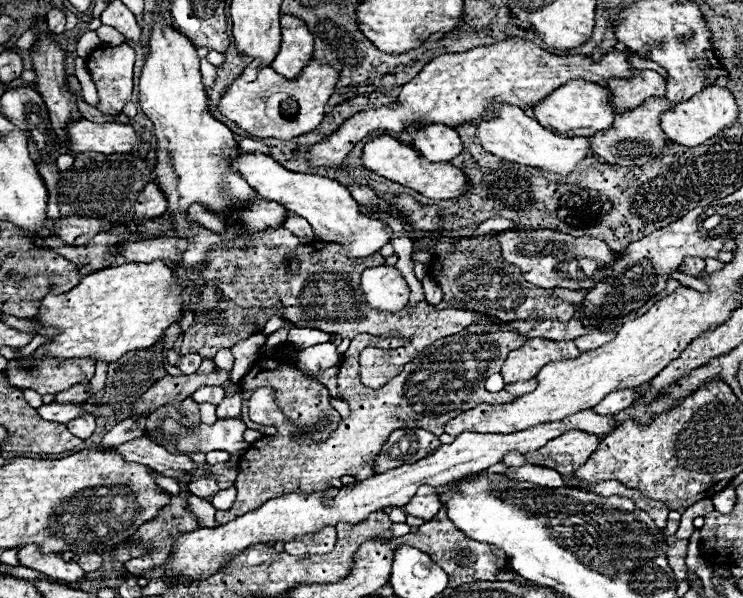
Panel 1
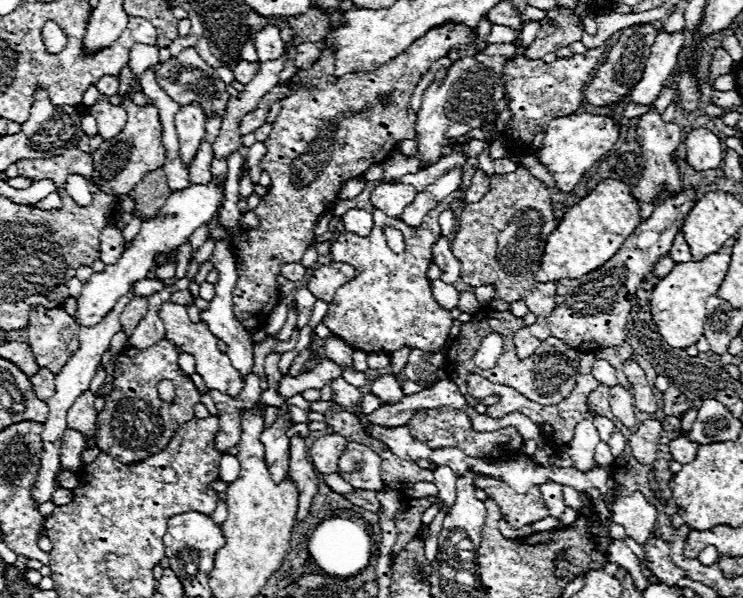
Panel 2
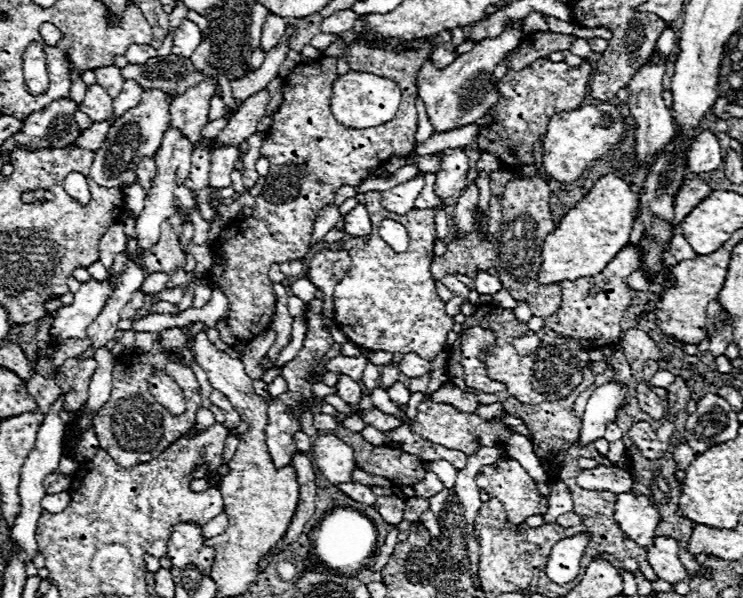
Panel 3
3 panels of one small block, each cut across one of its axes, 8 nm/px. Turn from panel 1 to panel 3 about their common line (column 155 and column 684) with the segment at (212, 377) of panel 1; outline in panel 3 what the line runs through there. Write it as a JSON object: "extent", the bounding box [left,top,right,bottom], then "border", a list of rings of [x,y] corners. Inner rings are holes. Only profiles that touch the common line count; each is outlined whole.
{"extent":[666,378,690,414],"border":[[[676,378],[676,382],[668,386],[668,396],[666,398],[668,398],[668,410],[666,410],[668,414],[678,414],[678,412],[686,410],[686,404],[690,400],[690,390],[684,384],[684,380]]]}

